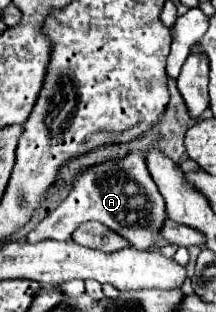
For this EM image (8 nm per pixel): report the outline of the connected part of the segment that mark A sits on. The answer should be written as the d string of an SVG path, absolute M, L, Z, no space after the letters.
M130 153L120 161L108 161L102 163L82 175L76 177L74 187L66 201L58 209L54 209L50 215L46 215L34 231L28 233L26 241L38 243L44 239L54 241L66 241L72 237L76 227L86 221L100 221L106 227L114 229L118 235L130 241L136 249L150 249L152 243L156 243L158 229L162 227L166 217L162 195L158 193L158 187L154 185L146 161L140 153Z

